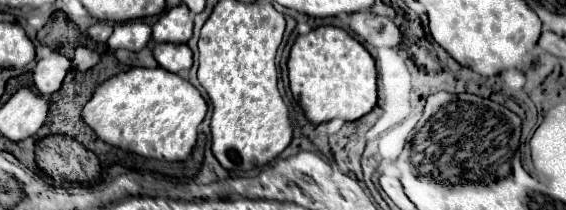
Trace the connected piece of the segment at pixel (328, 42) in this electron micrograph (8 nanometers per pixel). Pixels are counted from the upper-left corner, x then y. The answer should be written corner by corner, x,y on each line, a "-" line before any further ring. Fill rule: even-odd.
317,27
307,35
299,35
291,47
287,67
293,99
315,125
337,117
343,121
355,121
367,115
377,103
375,61
345,29

